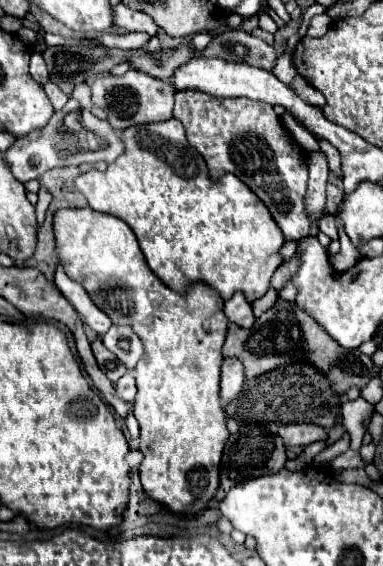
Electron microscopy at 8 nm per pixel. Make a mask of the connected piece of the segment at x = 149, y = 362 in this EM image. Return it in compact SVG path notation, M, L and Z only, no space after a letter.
M91 208L57 210L53 226L57 258L61 260L67 276L85 286L95 306L103 308L103 312L111 316L113 324L131 326L143 342L145 352L135 366L137 398L133 414L141 428L139 450L143 454L143 462L139 466L139 476L145 492L153 500L169 506L173 512L185 512L191 516L203 512L219 486L219 462L229 438L229 430L225 426L227 414L219 400L223 362L221 348L229 326L229 320L223 314L223 298L203 282L189 284L187 294L167 288L147 266L133 230L113 214L99 214Z

